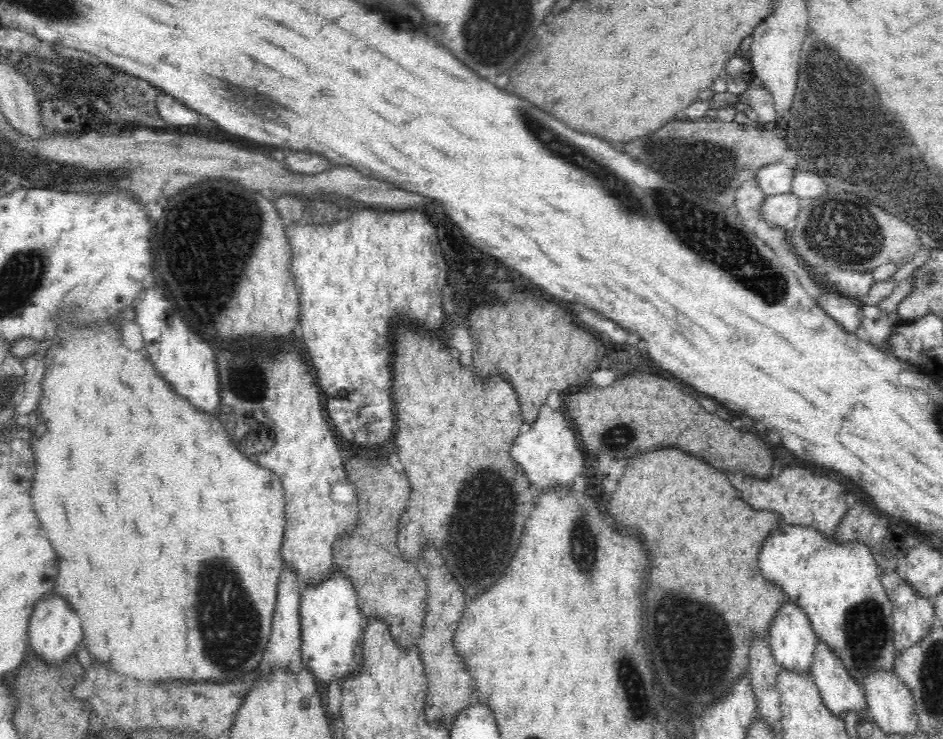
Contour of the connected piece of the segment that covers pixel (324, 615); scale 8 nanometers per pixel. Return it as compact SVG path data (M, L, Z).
M330 568L330 572L317 581L310 581L301 589L300 628L302 644L302 664L321 686L328 686L332 680L342 680L348 673L353 673L361 665L361 638L365 619L362 617L359 599L352 579L344 571Z

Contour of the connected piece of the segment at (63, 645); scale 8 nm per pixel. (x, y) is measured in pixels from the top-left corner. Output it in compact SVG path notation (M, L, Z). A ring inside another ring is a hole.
M48 591L39 597L33 604L32 614L29 614L29 651L46 659L48 663L61 663L72 651L78 650L78 644L82 640L80 618L70 608L70 604L56 592Z

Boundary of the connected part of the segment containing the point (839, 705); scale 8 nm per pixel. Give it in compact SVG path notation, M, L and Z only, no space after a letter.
M817 638L810 669L822 701L834 715L844 717L846 709L866 708L860 682L852 677L840 655L824 639Z

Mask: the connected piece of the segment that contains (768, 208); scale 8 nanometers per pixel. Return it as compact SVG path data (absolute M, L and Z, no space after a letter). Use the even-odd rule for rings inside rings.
M794 191L768 196L762 206L764 217L768 221L792 231L793 223L800 212L800 202L801 198Z

